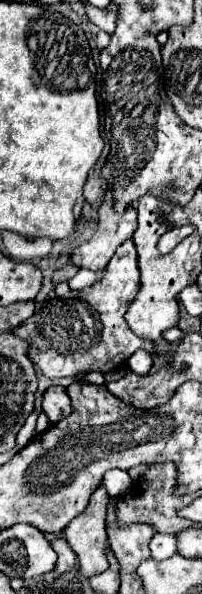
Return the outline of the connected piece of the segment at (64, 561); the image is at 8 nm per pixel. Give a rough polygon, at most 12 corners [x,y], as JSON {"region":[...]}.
{"region":[[63,537],[51,539],[57,551],[55,571],[61,575],[75,565],[75,553]]}

